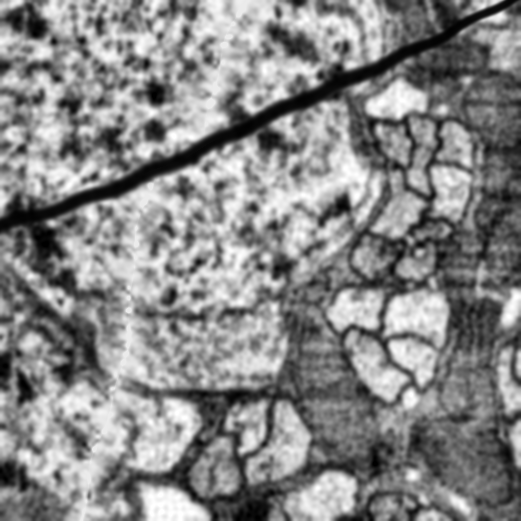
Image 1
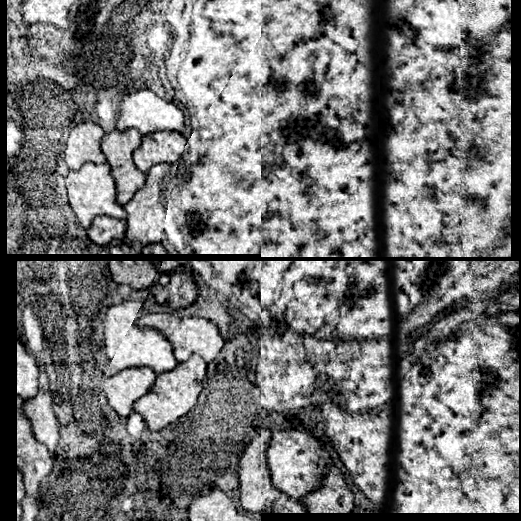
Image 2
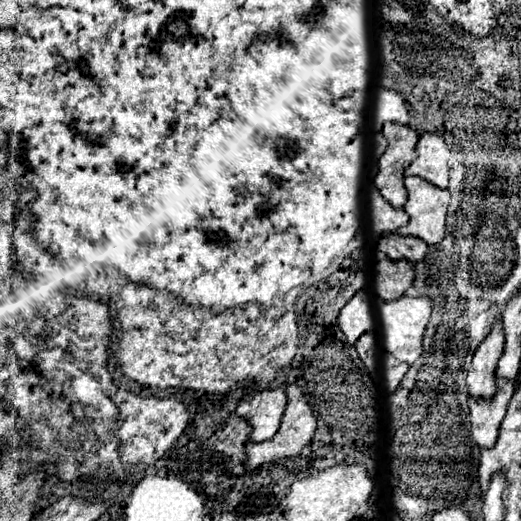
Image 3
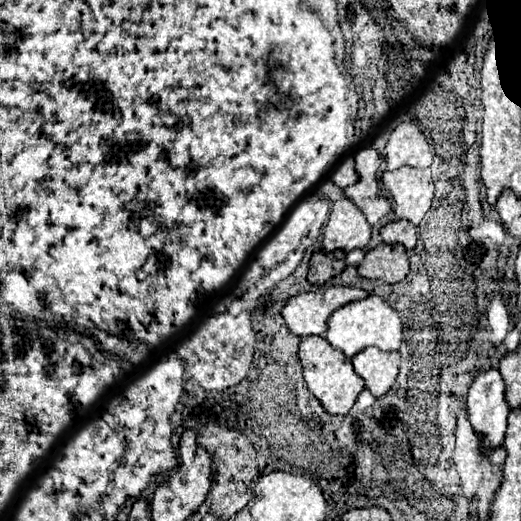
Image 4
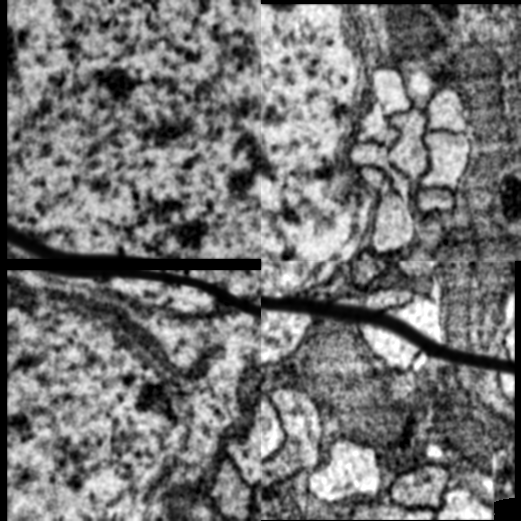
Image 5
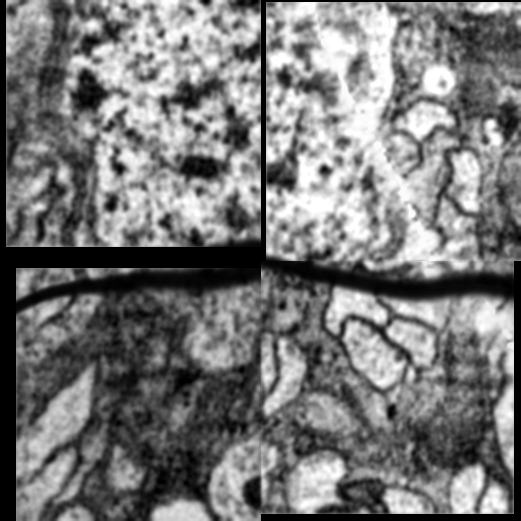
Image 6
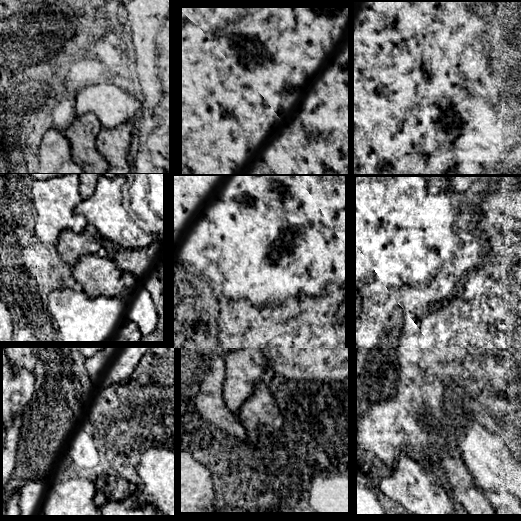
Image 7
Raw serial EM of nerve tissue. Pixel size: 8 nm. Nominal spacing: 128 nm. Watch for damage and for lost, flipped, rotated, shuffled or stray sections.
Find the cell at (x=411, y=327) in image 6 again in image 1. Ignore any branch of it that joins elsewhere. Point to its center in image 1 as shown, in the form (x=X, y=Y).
(x=419, y=358)

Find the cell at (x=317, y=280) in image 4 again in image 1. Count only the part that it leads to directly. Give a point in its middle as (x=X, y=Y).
(x=374, y=259)

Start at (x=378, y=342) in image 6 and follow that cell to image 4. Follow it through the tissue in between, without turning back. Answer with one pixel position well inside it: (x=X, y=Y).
(x=331, y=378)

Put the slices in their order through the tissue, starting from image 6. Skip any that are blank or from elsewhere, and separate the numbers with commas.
6, 7, 3, 1, 2, 5, 4

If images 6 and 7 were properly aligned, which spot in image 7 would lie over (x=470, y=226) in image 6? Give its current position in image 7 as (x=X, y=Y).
(x=43, y=195)

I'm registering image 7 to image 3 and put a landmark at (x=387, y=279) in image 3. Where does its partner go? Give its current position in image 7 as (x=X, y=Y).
(x=99, y=277)

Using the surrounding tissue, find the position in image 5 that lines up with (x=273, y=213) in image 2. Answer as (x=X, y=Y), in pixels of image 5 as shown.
(x=256, y=195)

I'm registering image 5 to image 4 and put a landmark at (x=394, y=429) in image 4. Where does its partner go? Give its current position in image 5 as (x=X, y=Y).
(x=449, y=388)

